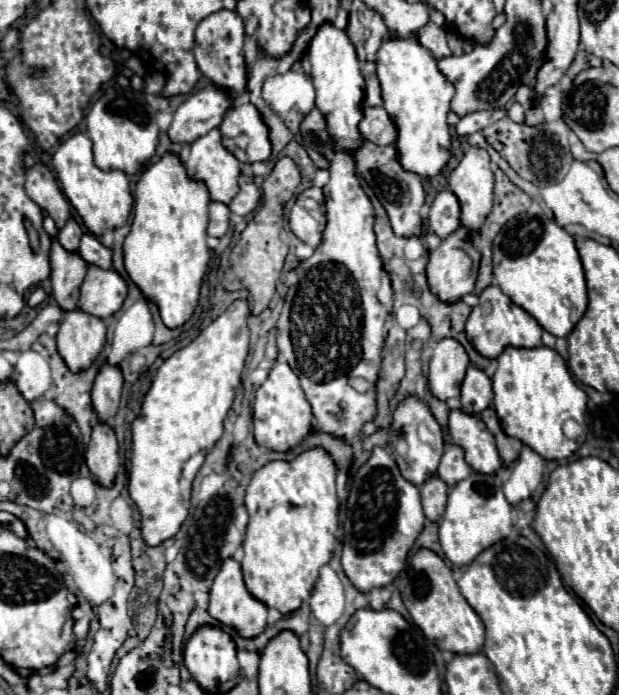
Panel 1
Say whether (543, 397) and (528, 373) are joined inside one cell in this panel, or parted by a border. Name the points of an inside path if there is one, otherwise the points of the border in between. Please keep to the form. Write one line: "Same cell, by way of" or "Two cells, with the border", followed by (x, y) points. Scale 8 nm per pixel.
Same cell, by way of (539, 383)

